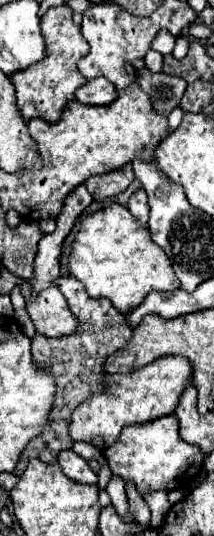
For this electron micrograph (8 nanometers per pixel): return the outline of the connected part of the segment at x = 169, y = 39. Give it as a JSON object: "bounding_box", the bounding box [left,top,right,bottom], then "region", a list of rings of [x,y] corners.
{"bounding_box":[152,31,174,55],"region":[[[160,31],[160,33],[154,37],[152,47],[154,47],[154,49],[160,49],[162,55],[168,55],[168,53],[172,53],[172,49],[174,49],[174,37],[172,37],[168,31]]]}

